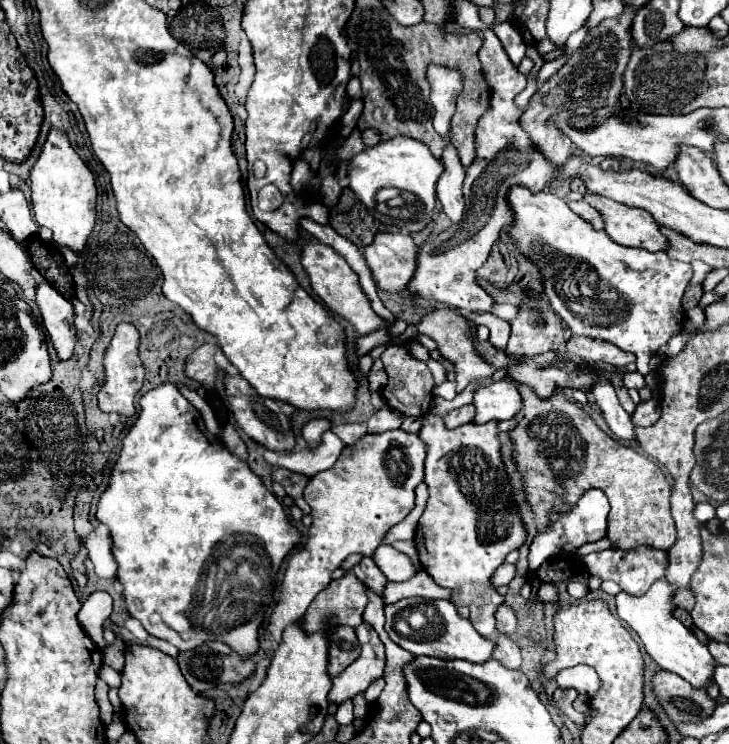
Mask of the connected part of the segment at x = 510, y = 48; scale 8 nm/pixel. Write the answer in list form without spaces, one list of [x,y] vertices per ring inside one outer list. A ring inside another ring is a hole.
[[[502,22],[502,24],[494,26],[494,34],[504,44],[504,50],[508,54],[510,62],[518,66],[520,60],[524,58],[524,50],[526,50],[526,44],[524,44],[524,38],[522,38],[518,26],[512,22]]]

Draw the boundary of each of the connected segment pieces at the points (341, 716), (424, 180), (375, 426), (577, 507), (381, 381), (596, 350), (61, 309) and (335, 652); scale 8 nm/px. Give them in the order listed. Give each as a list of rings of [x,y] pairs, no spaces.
[[[350,698],[350,700],[344,700],[342,704],[338,704],[336,720],[338,720],[340,724],[350,724],[350,722],[354,720],[354,716],[352,716],[352,698]]]
[[[396,136],[392,140],[380,142],[374,148],[364,148],[360,154],[356,154],[350,162],[350,188],[356,192],[356,196],[364,202],[364,206],[376,214],[376,192],[380,188],[398,188],[402,192],[414,194],[414,198],[400,198],[400,216],[394,216],[394,226],[402,234],[414,234],[424,230],[432,220],[432,210],[438,208],[436,200],[436,182],[442,176],[444,166],[440,160],[436,160],[430,152],[430,148],[414,138],[408,136]]]
[[[380,408],[376,410],[368,420],[368,432],[380,432],[380,428],[400,428],[402,414],[396,414],[396,410]]]
[[[598,488],[596,490],[586,490],[586,494],[582,494],[578,498],[578,502],[568,512],[552,510],[548,514],[548,518],[550,518],[548,526],[544,530],[540,530],[540,534],[536,532],[536,536],[530,542],[530,552],[528,552],[529,569],[538,570],[542,566],[542,562],[552,560],[552,558],[572,556],[580,546],[604,538],[606,536],[606,528],[608,528],[608,522],[606,522],[608,512],[610,512],[608,498]]]
[[[376,358],[368,374],[369,389],[371,391],[379,390],[382,388],[382,385],[386,385],[387,382],[388,376],[386,372],[384,372],[384,364],[382,364],[380,358]]]
[[[572,336],[566,344],[568,352],[578,354],[584,360],[604,360],[608,364],[614,366],[628,366],[630,362],[634,362],[636,358],[632,358],[631,352],[625,352],[612,346],[610,342],[604,340],[594,340],[594,338],[586,338],[586,336]]]
[[[48,282],[36,288],[36,300],[42,314],[42,322],[50,334],[52,346],[60,360],[70,360],[78,344],[78,334],[74,328],[74,310],[68,300],[64,300]]]
[[[340,626],[330,636],[330,668],[328,674],[336,678],[346,666],[350,666],[360,654],[360,644],[350,626]]]

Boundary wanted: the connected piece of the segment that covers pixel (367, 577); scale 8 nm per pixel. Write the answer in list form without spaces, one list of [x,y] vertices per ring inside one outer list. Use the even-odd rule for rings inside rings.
[[[364,558],[360,564],[356,564],[354,568],[354,574],[370,588],[370,590],[374,590],[378,596],[382,596],[382,592],[384,592],[384,586],[386,586],[386,576],[382,574],[382,570],[370,560],[370,558]]]

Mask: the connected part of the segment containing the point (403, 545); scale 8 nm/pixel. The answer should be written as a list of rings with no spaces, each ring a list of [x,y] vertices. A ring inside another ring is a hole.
[[[410,540],[410,542],[394,542],[392,546],[394,546],[394,548],[398,548],[400,552],[404,552],[406,556],[410,556],[410,558],[414,560],[414,564],[418,566],[418,570],[422,570],[420,562],[416,562],[416,548],[414,548],[414,542],[412,542],[412,540]]]

